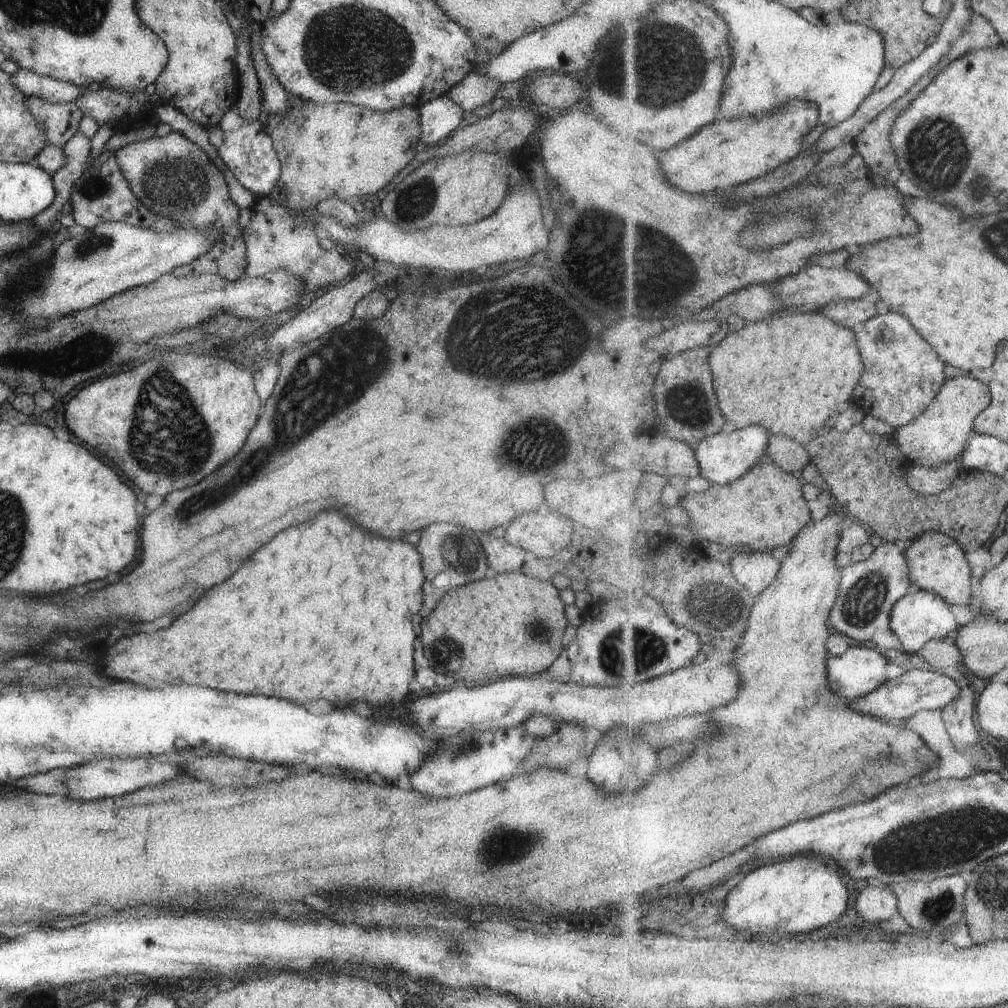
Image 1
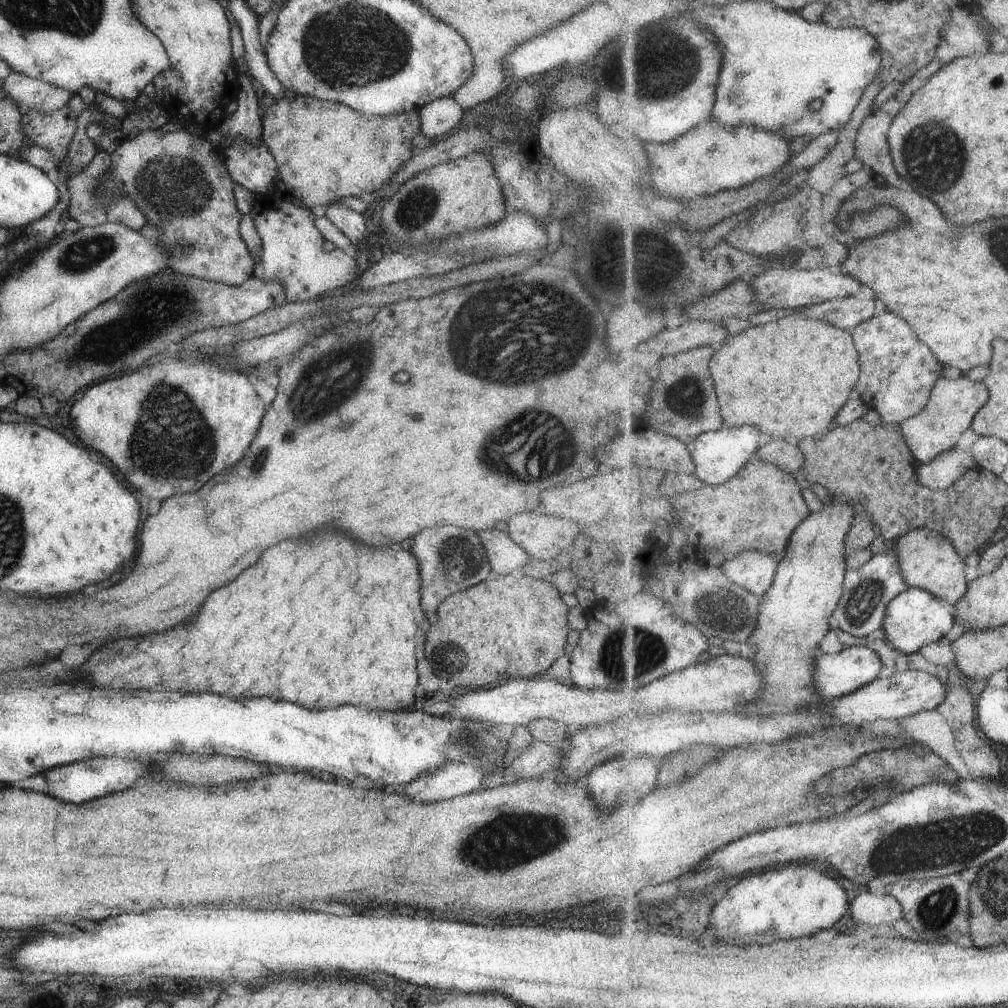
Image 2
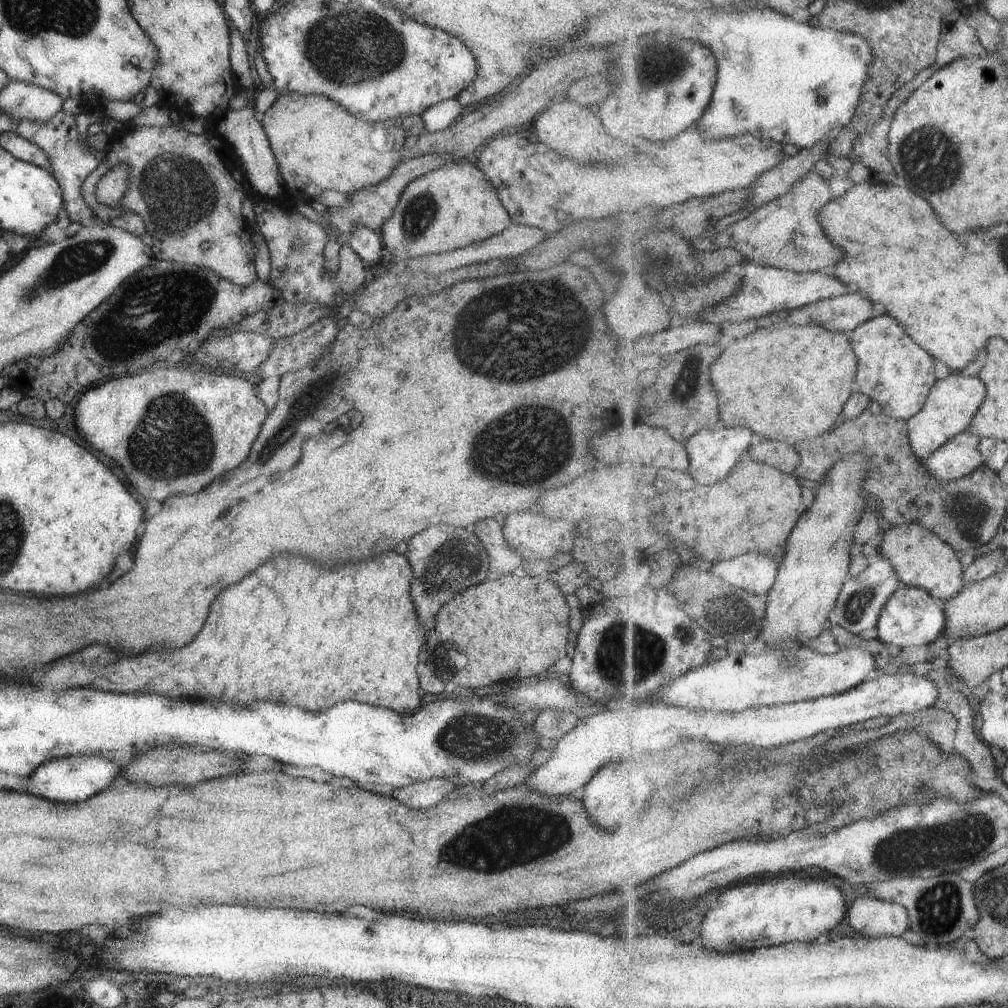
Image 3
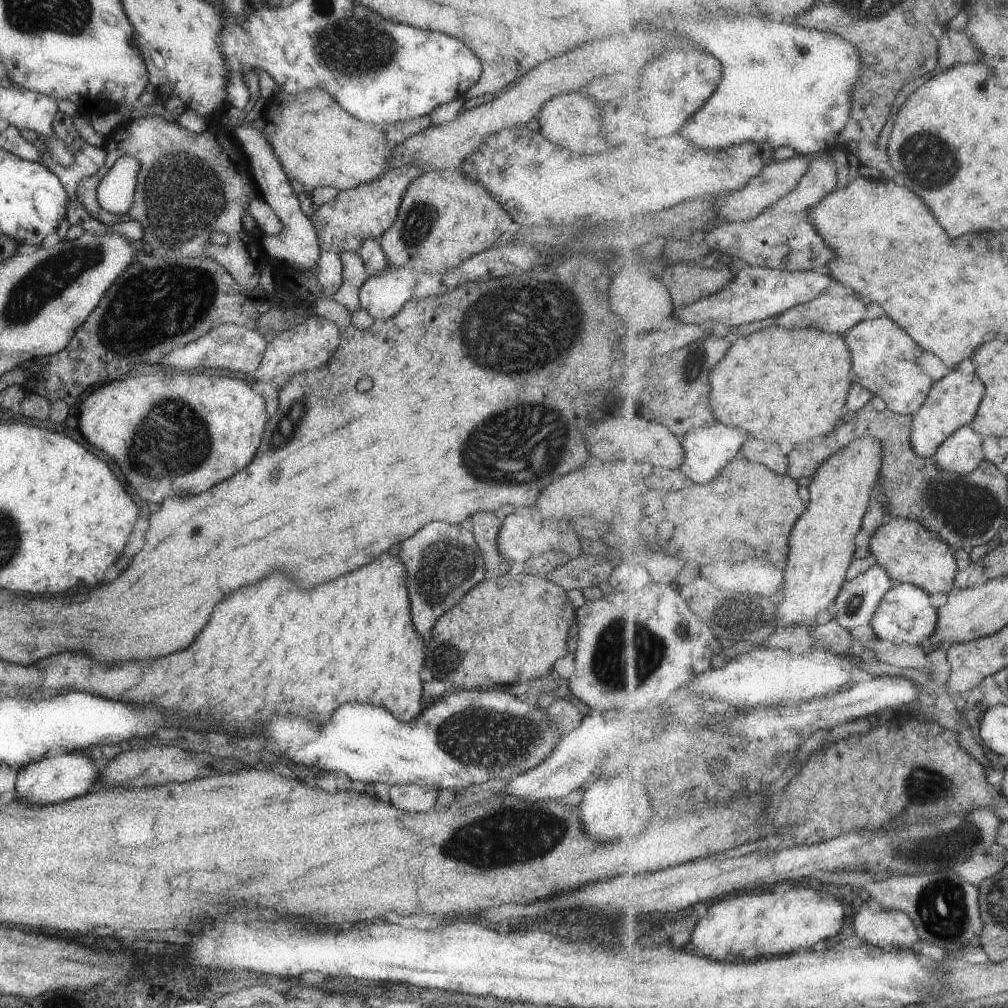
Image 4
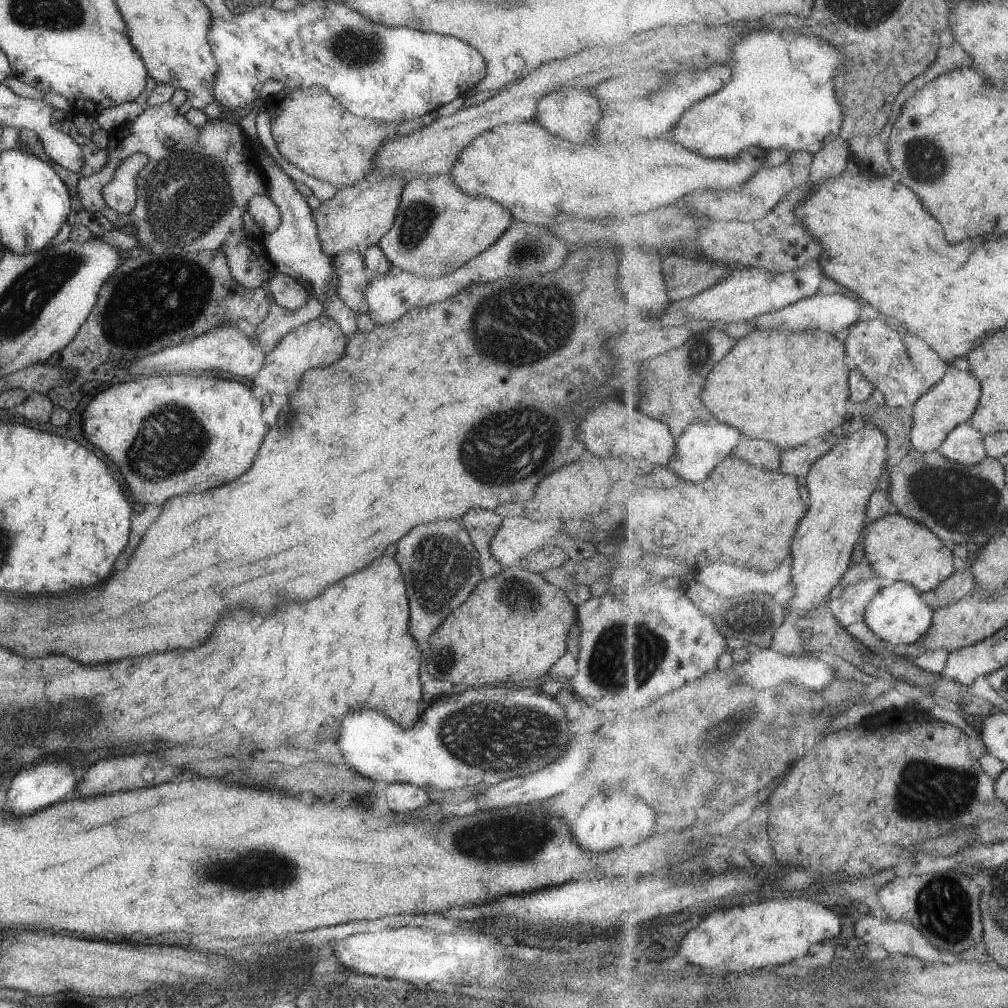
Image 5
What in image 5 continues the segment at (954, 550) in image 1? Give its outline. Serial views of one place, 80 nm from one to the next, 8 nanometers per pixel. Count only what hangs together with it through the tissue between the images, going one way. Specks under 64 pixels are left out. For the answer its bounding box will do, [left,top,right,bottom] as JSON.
[864,513,955,592]

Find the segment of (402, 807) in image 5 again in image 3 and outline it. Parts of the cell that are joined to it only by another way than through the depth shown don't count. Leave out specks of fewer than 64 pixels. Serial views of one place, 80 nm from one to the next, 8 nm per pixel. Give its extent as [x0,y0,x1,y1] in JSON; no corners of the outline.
[391,778,456,808]

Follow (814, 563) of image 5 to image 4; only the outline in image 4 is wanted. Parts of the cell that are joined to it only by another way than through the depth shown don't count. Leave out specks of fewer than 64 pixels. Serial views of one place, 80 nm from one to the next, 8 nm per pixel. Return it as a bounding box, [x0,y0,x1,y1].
[774,437,883,629]

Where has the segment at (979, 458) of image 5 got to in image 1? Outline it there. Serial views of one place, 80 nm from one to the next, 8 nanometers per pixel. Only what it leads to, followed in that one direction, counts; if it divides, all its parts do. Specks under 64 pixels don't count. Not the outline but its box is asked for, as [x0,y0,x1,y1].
[906,456,965,495]

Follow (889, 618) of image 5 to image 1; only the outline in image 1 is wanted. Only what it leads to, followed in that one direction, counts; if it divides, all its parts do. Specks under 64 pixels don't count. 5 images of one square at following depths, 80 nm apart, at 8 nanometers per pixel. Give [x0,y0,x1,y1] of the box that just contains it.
[890,589,959,654]

